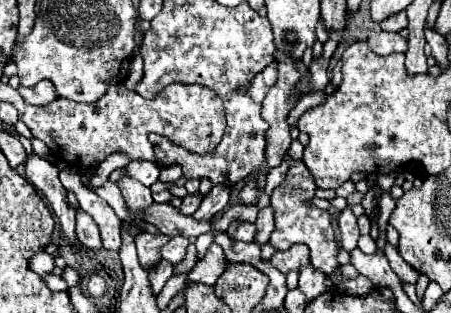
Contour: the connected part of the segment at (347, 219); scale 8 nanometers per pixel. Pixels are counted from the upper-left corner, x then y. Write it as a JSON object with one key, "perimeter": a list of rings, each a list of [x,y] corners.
{"perimeter":[[[346,207],[340,217],[338,217],[338,227],[340,227],[340,235],[342,235],[342,247],[346,251],[352,251],[356,249],[356,243],[358,243],[358,223],[356,223],[356,217],[352,213],[350,207]]]}

